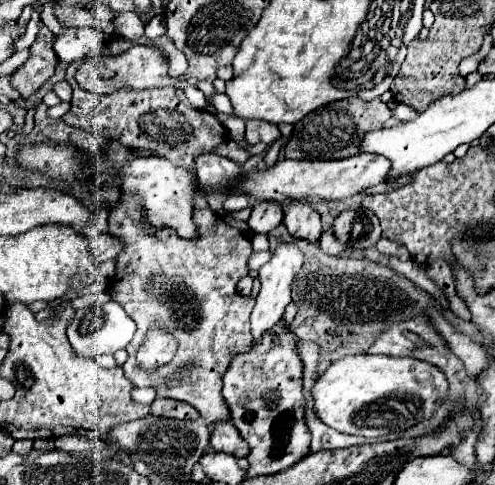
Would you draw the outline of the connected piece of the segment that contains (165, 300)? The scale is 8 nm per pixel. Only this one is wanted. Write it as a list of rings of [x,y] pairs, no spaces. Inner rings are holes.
[[[203,193],[195,195],[195,203],[193,219],[201,235],[197,241],[179,239],[171,229],[155,231],[143,221],[143,211],[135,201],[119,203],[111,209],[109,233],[123,243],[123,251],[115,257],[117,271],[111,285],[111,299],[117,301],[137,325],[131,345],[125,347],[129,353],[129,359],[123,365],[127,379],[137,387],[157,387],[159,397],[171,397],[193,405],[205,419],[207,427],[213,427],[219,421],[231,419],[229,407],[221,395],[223,373],[231,365],[231,359],[237,353],[247,353],[253,343],[249,315],[255,301],[237,291],[237,281],[249,273],[247,259],[251,255],[251,241],[237,227],[227,225],[217,213],[213,213]],[[153,323],[169,329],[169,333],[179,341],[179,349],[171,365],[147,375],[139,369],[135,353],[145,341],[147,327]],[[189,363],[191,369],[187,375],[183,375],[175,385],[169,385],[173,373],[181,371],[183,365]]]

